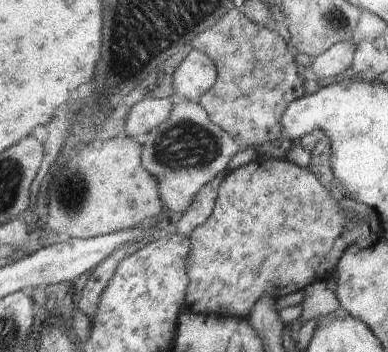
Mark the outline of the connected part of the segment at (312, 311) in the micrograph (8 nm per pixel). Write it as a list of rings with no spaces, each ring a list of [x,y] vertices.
[[[317,278],[312,285],[304,289],[306,299],[302,301],[302,313],[296,320],[308,321],[319,315],[326,315],[339,307],[335,292],[325,287],[325,280]]]

